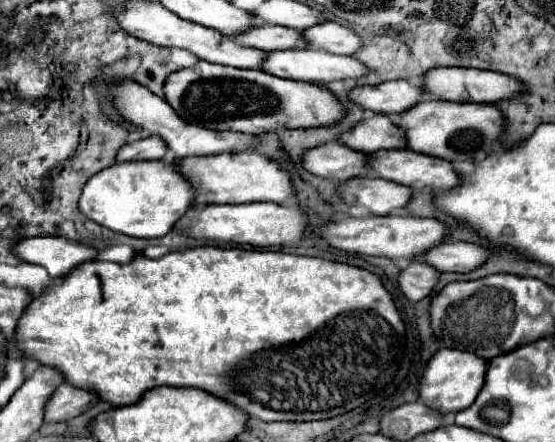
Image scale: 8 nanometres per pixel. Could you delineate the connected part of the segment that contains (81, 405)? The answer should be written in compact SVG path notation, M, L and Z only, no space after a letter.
M62 383L54 395L50 397L44 413L46 423L56 423L56 421L68 421L72 417L82 415L88 407L96 405L100 399L94 391L78 389L70 383Z

